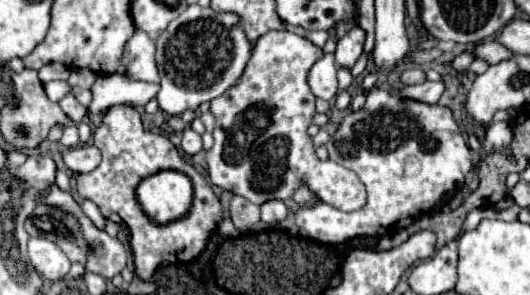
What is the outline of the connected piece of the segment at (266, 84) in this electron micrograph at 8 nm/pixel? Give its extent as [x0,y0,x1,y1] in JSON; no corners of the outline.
[206,30,366,212]

